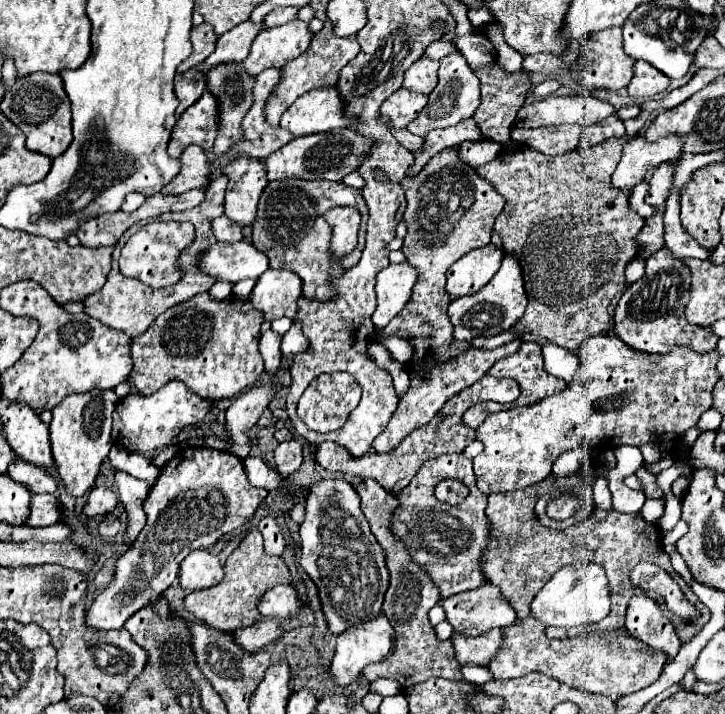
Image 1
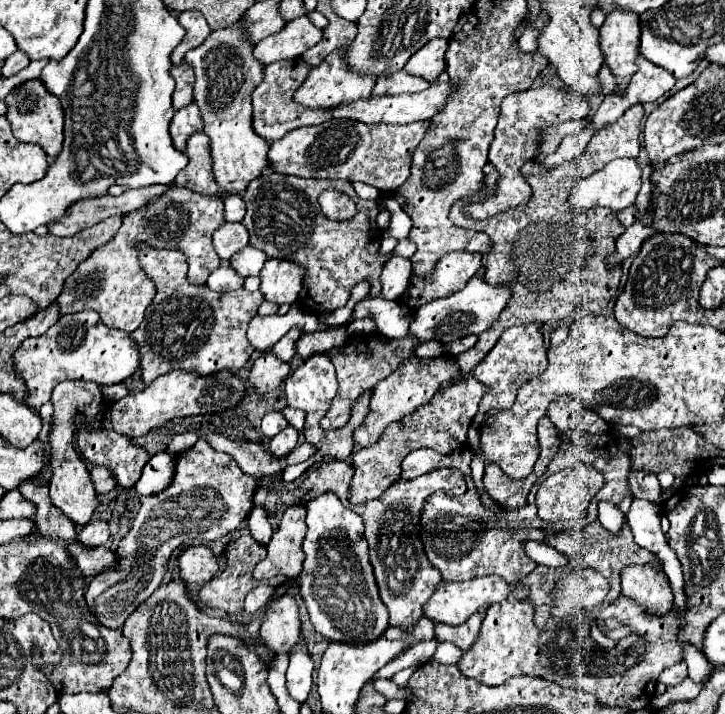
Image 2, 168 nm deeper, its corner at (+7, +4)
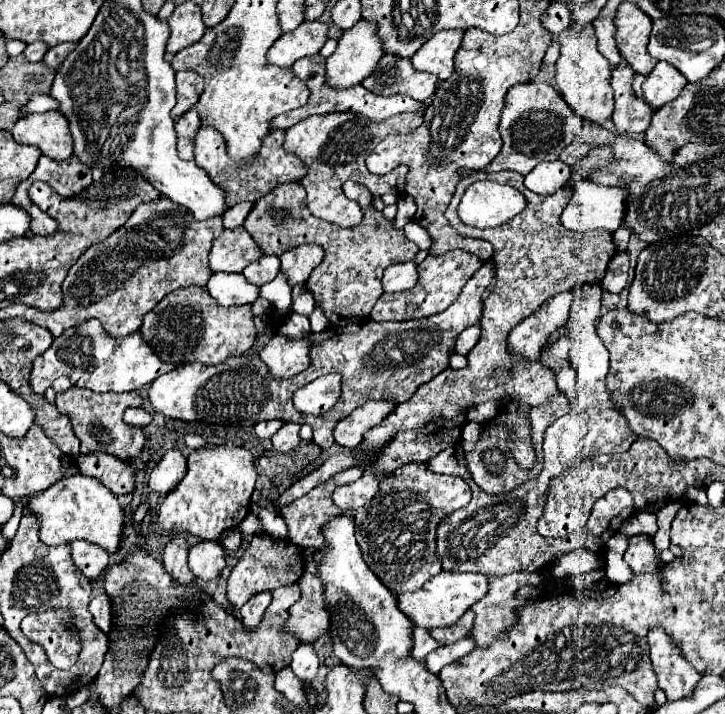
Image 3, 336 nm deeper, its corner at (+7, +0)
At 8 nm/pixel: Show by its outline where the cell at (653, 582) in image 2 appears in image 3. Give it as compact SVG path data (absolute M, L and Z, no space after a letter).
M632 536L630 546L624 554L624 562L630 566L632 574L660 574L664 570L658 564L654 544L648 536Z

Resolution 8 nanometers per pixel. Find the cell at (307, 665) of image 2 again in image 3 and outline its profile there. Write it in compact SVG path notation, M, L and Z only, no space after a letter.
M300 644L294 650L290 668L302 684L310 684L316 678L316 674L318 674L318 656L314 654L312 644Z

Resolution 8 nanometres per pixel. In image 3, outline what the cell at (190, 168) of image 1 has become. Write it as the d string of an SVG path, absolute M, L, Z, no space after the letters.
M202 126L194 140L194 162L198 168L202 168L210 176L210 180L216 186L220 186L224 190L228 206L236 206L240 202L256 202L258 198L262 198L262 194L268 194L274 186L278 186L282 182L300 180L306 174L306 168L302 166L302 162L294 154L286 154L282 150L282 142L284 142L284 130L272 130L264 138L260 156L248 164L240 164L240 162L234 162L232 158L228 158L222 136L218 136L218 130L214 130L210 126Z

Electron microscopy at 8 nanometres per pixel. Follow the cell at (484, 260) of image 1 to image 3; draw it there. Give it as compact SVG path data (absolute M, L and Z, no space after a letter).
M452 250L442 256L428 256L424 262L418 264L418 282L412 290L406 292L392 292L392 294L382 294L376 306L372 308L370 318L372 320L412 320L412 318L424 318L432 316L438 312L444 312L460 294L464 284L482 268L482 260L476 258L474 254L462 252L462 250Z

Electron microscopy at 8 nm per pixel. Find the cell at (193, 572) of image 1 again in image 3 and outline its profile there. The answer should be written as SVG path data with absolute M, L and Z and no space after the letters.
M198 542L188 552L188 566L198 580L214 580L226 566L224 548L220 542Z

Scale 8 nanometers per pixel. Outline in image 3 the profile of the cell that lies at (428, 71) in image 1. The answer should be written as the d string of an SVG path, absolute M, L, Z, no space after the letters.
M444 30L434 34L412 58L412 66L420 72L430 72L438 80L446 80L454 72L452 58L460 46L462 30Z

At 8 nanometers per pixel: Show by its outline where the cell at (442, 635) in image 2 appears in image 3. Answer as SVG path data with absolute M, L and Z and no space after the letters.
M468 610L454 626L450 626L450 628L436 628L436 630L430 630L430 634L432 634L434 640L440 642L442 646L444 646L444 644L454 644L454 642L462 640L466 634L470 634L472 624L474 624L474 612Z

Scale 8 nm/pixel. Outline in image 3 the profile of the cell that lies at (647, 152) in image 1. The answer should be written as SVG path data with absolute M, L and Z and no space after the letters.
M582 180L576 184L574 194L564 208L560 220L566 228L576 230L576 232L590 232L596 228L606 228L606 230L616 230L618 226L624 224L626 218L626 198L630 196L626 186L600 186L590 180Z

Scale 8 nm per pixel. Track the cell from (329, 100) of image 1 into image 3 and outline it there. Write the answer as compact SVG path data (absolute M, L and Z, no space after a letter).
M360 20L340 36L334 54L326 58L326 84L334 90L344 90L344 88L362 84L376 70L382 54L384 54L382 42L378 42L374 26L370 26L370 22L366 20Z

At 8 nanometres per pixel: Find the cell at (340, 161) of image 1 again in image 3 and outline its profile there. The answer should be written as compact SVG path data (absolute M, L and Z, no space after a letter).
M342 112L342 114L326 114L326 116L312 116L302 122L298 122L294 128L286 130L284 150L298 156L302 164L306 166L306 178L300 178L300 184L306 190L306 204L310 212L330 224L338 224L342 228L354 228L362 222L360 206L352 200L348 200L342 192L342 184L346 180L354 180L370 190L374 196L382 196L386 192L392 192L394 196L400 196L404 192L404 178L406 178L406 166L398 166L392 170L392 174L372 174L366 168L366 156L374 150L378 142L382 142L390 134L410 134L418 126L422 126L420 114L398 114L386 122L366 122L366 118L358 118L358 114Z

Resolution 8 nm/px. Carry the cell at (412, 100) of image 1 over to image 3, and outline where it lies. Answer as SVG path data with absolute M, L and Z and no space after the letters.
M382 56L382 60L378 62L378 70L370 78L366 78L362 86L380 96L406 94L414 100L426 102L436 90L436 82L438 78L434 78L434 74L414 70L408 58Z

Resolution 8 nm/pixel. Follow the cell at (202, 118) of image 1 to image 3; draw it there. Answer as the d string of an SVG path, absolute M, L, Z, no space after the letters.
M192 108L186 114L182 114L176 122L176 134L178 134L178 156L184 160L192 160L194 158L194 136L200 128L200 118L198 112Z

